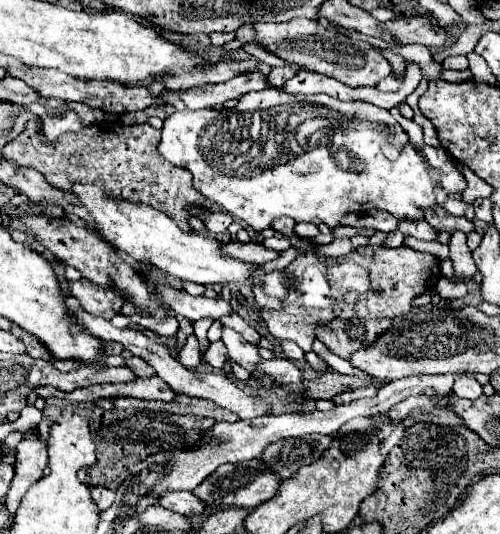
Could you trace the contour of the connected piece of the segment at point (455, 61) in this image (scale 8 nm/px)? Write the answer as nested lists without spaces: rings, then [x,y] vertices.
[[[457,55],[448,57],[442,65],[445,70],[465,70],[468,68],[468,60],[466,56]]]

